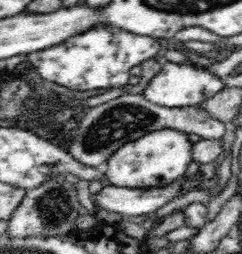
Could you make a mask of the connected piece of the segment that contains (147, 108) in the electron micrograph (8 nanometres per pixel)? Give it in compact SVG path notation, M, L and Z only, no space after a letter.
M125 94L106 104L88 108L86 116L72 134L72 148L68 153L85 165L103 167L110 155L121 146L134 142L154 130L177 130L197 134L204 140L223 140L226 134L224 125L195 106L167 108L149 102L143 95Z

